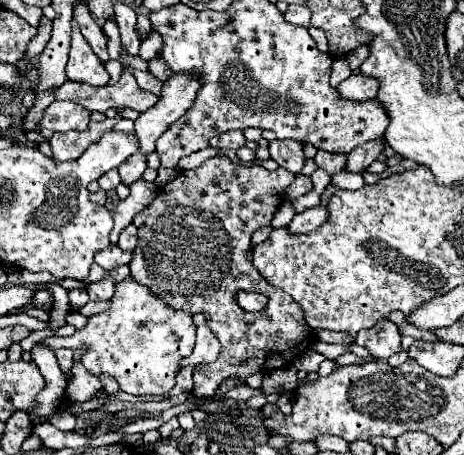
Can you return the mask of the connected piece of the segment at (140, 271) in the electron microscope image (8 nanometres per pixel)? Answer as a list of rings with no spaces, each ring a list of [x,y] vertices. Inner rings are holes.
[[[216,156],[194,170],[182,170],[172,182],[166,184],[166,188],[154,198],[150,206],[134,216],[132,224],[138,228],[140,240],[132,252],[132,262],[128,264],[132,270],[132,280],[144,284],[150,292],[156,292],[156,296],[170,304],[170,308],[184,308],[184,312],[192,314],[208,312],[206,324],[222,344],[216,362],[194,368],[192,394],[198,398],[214,396],[214,392],[226,378],[238,378],[246,382],[246,378],[252,374],[264,374],[282,368],[286,362],[290,364],[308,348],[306,338],[312,338],[312,328],[306,326],[304,310],[286,292],[270,286],[246,258],[252,246],[252,232],[256,232],[260,226],[270,224],[274,212],[282,202],[282,192],[288,188],[288,184],[292,184],[292,180],[294,174],[284,168],[270,172],[258,164],[240,166],[234,164],[228,156]],[[240,290],[252,290],[268,296],[268,308],[258,314],[244,312],[236,302],[236,294]]]

